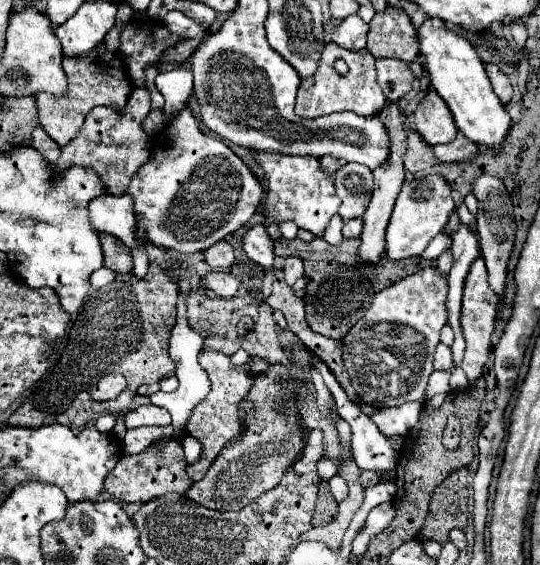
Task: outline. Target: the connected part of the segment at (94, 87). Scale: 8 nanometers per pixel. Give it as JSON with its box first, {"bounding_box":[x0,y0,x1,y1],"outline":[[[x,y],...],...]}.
{"bounding_box":[35,45,129,147],"outline":[[[99,45],[93,51],[89,51],[85,55],[79,55],[79,57],[65,57],[63,59],[63,69],[65,69],[67,81],[69,81],[67,93],[63,97],[53,97],[53,95],[47,95],[47,93],[39,93],[39,95],[35,95],[35,99],[37,99],[37,107],[39,107],[41,127],[47,131],[47,135],[57,145],[65,147],[81,131],[81,125],[83,125],[87,113],[95,105],[101,105],[103,101],[127,101],[129,83],[125,79],[127,69],[125,69],[125,63],[121,61],[119,53],[107,51],[103,45]]]}

